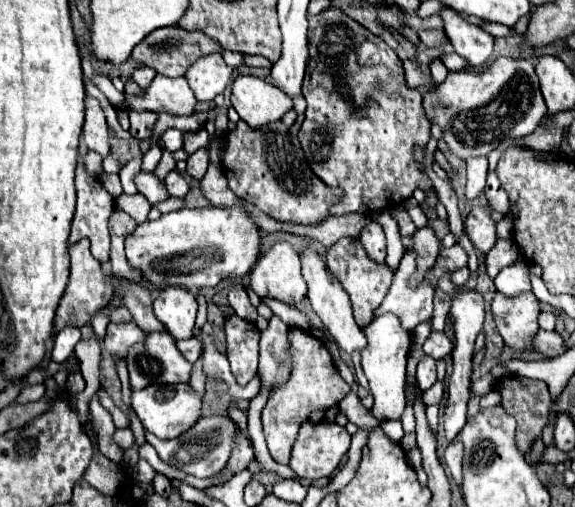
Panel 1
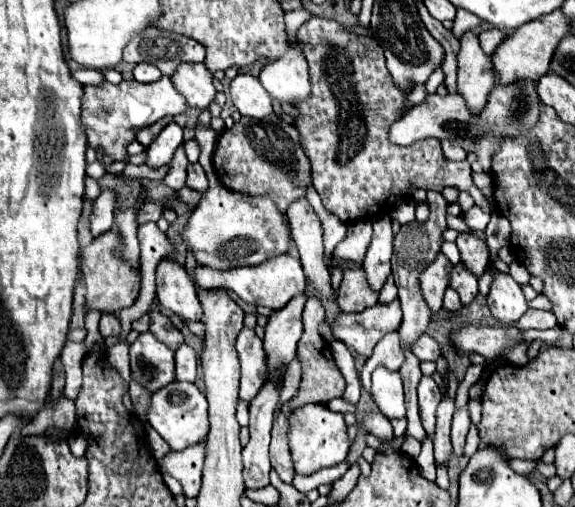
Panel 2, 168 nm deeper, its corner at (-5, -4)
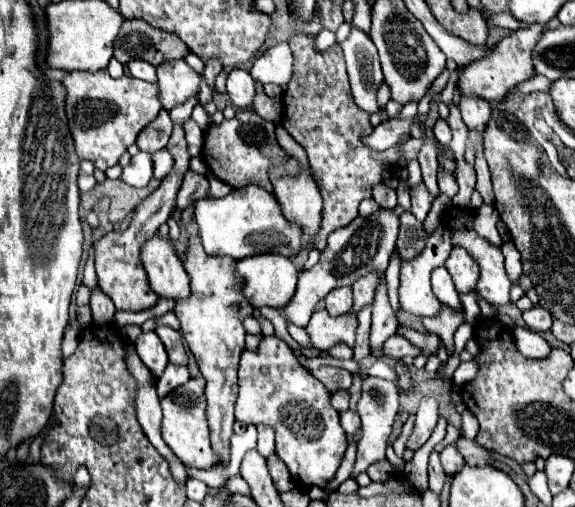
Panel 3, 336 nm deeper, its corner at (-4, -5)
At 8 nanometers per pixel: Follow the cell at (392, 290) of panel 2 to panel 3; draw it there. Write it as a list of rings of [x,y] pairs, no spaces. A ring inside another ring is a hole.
[[[370,306],[360,310],[358,328],[356,328],[356,342],[354,342],[354,360],[356,362],[360,362],[364,356],[370,354],[370,318],[372,318]]]

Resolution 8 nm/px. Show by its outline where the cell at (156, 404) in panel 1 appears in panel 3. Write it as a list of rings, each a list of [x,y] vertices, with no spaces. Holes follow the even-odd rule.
[[[196,376],[196,378],[190,378],[180,388],[172,390],[172,394],[168,394],[166,398],[160,400],[162,410],[164,410],[162,438],[172,448],[172,452],[184,462],[184,466],[192,466],[192,468],[200,468],[200,470],[210,470],[220,460],[218,460],[216,452],[210,446],[210,430],[208,430],[208,420],[206,420],[204,386],[206,386],[204,378]]]

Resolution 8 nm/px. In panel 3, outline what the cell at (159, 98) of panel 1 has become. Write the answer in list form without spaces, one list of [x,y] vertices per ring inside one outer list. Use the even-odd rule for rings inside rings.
[[[108,70],[68,72],[62,78],[62,86],[66,88],[66,116],[76,154],[80,160],[90,160],[98,170],[118,164],[118,158],[136,142],[140,130],[162,110],[156,98],[156,84],[132,76],[112,78]]]

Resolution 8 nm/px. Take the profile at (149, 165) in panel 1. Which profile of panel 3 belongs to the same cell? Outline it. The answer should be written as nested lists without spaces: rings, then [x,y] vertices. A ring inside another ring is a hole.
[[[160,110],[154,122],[150,122],[136,138],[136,144],[142,152],[158,152],[166,148],[168,134],[172,132],[172,120],[168,110]]]

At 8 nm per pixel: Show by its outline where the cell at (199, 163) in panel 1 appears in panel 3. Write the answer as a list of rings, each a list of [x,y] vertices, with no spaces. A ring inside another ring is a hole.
[[[190,170],[184,174],[182,186],[178,190],[176,196],[176,208],[178,210],[186,210],[194,200],[204,198],[208,192],[208,180],[202,174],[192,174]]]

